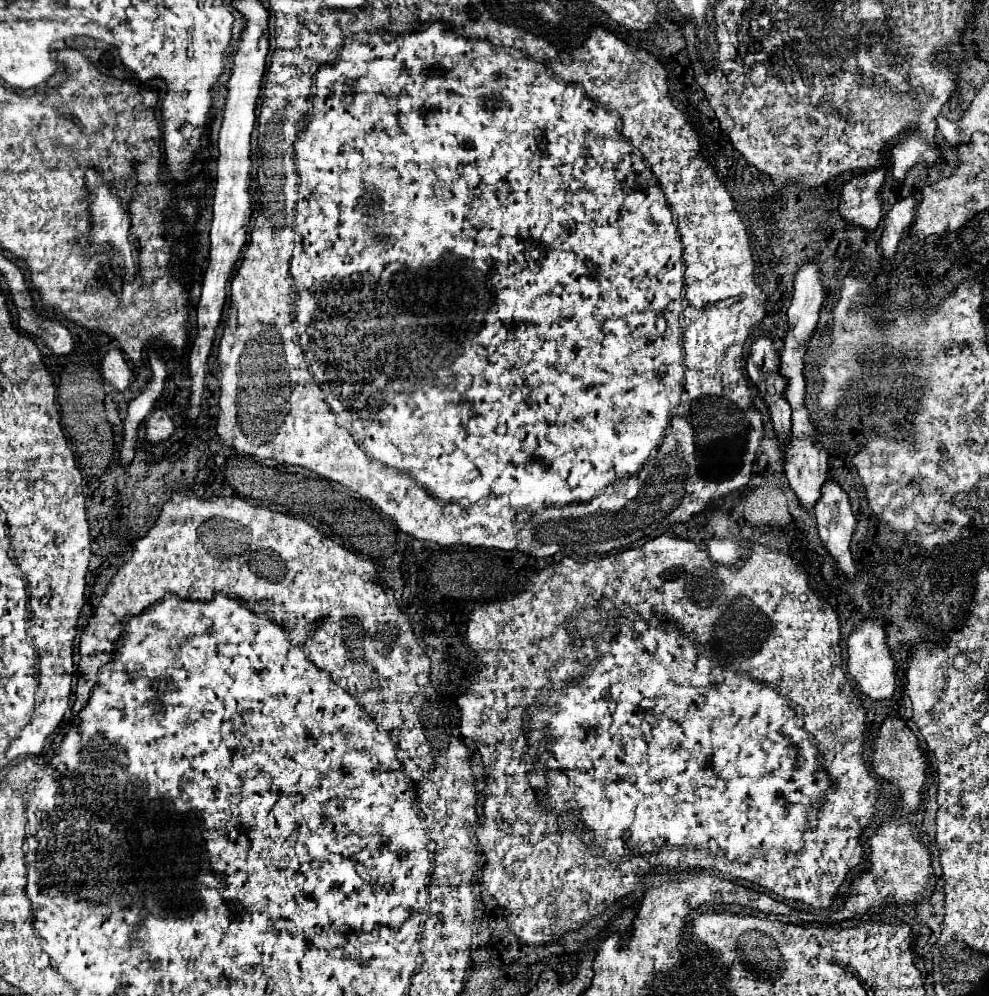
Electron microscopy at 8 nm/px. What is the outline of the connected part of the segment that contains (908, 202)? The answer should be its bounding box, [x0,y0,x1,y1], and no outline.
[880,195,916,257]

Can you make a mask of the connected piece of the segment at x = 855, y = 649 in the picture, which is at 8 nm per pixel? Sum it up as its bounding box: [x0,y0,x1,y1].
[848,621,896,699]

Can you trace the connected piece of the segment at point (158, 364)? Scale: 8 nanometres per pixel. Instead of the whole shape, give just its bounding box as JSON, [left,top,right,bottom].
[120,351,166,465]

